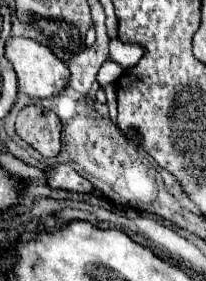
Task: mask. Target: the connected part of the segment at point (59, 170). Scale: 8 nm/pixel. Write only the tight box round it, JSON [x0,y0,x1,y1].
[47,164,93,192]

